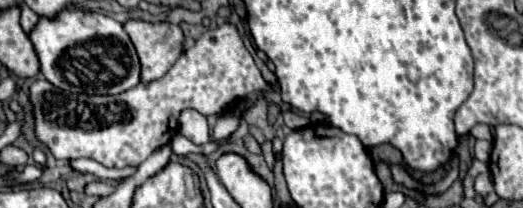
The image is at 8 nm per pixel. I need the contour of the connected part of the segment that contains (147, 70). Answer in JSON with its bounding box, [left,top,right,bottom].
[125,20,183,82]

